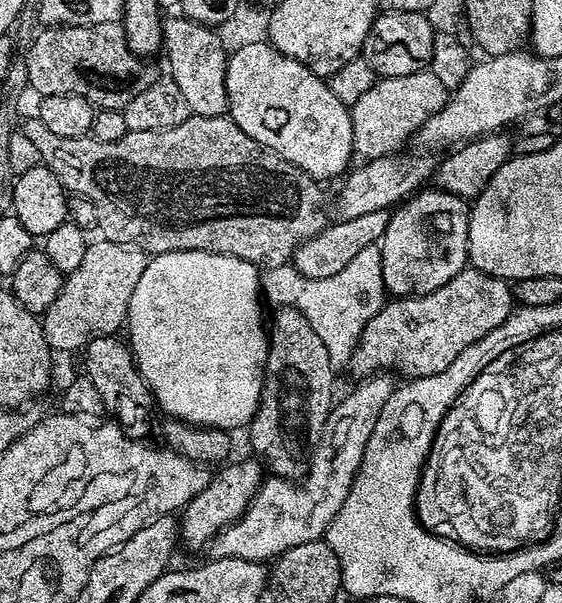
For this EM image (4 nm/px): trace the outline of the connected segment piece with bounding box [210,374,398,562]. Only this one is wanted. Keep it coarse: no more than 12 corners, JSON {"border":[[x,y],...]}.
{"border":[[367,377],[333,403],[307,472],[269,475],[212,539],[213,557],[272,562],[327,533],[382,406]]}

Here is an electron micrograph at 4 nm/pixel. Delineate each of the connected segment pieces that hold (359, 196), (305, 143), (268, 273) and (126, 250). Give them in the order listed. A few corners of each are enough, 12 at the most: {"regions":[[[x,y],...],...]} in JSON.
{"regions":[[[437,157],[363,161],[330,206],[334,222],[391,209],[435,175]],[[267,42],[228,57],[227,115],[321,182],[355,149],[349,105]],[[374,244],[338,274],[308,279],[291,263],[263,269],[275,307],[306,314],[326,354],[351,361],[386,303]],[[89,243],[41,324],[53,351],[115,335],[149,255]]]}

